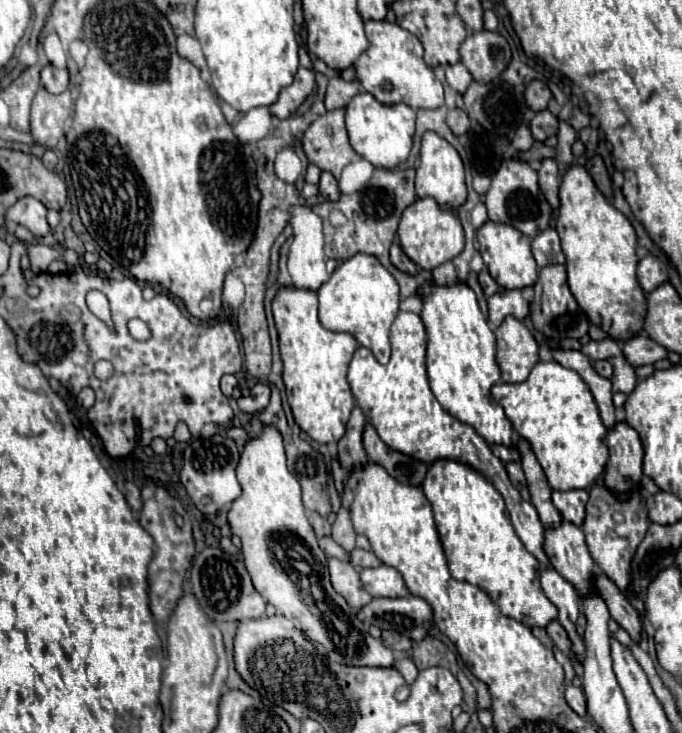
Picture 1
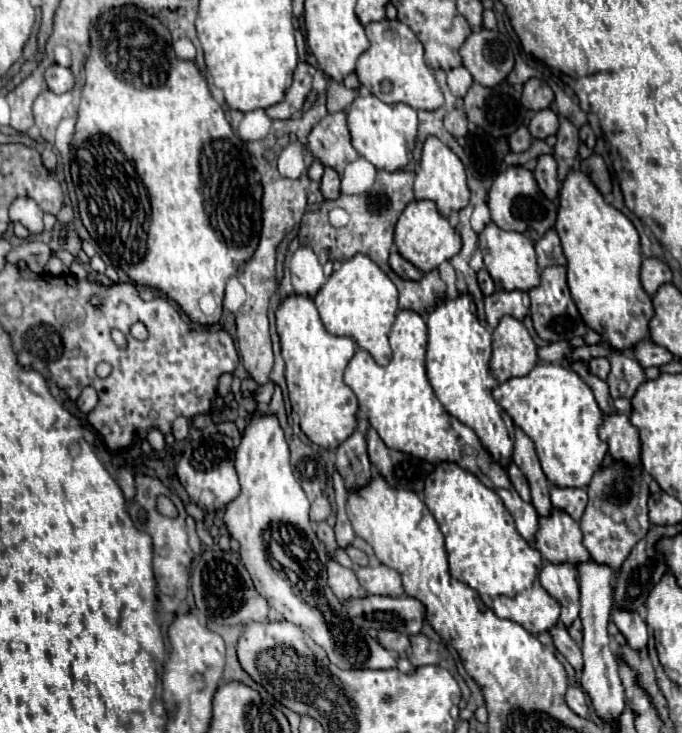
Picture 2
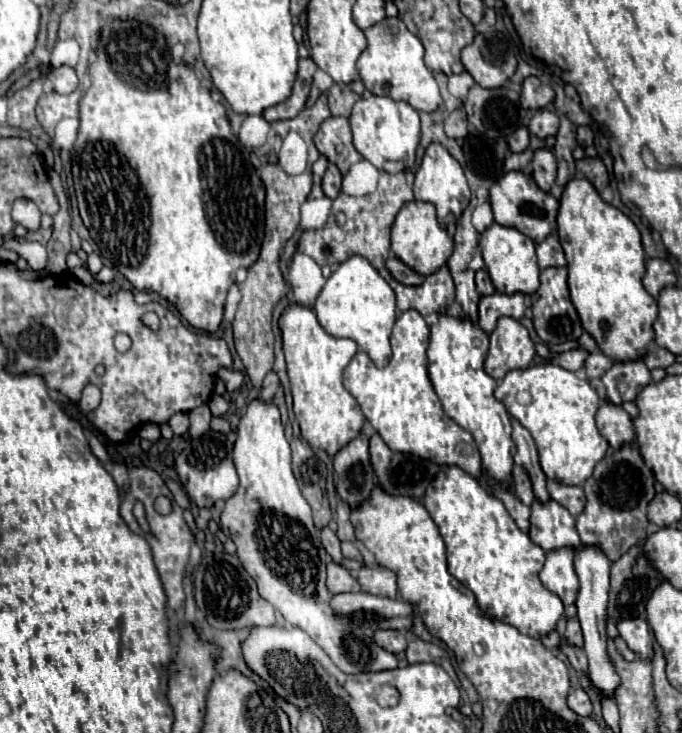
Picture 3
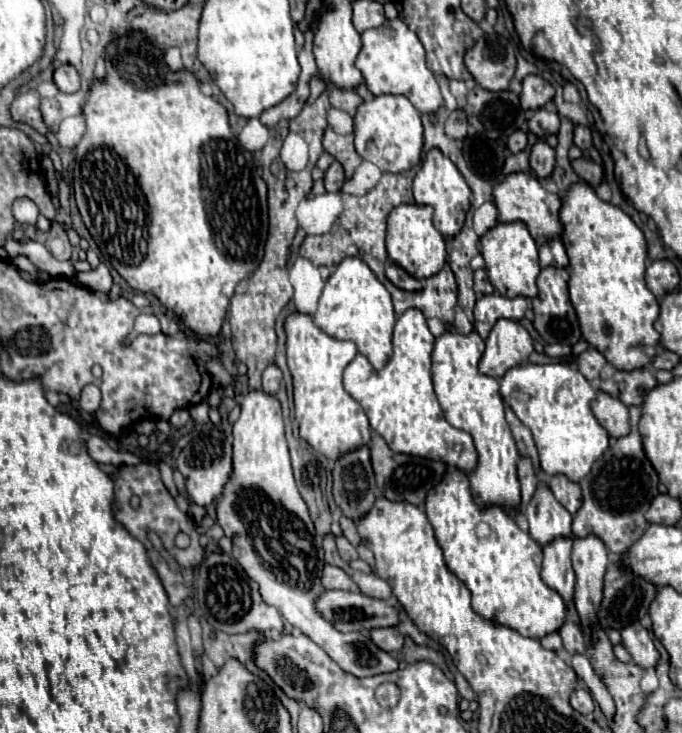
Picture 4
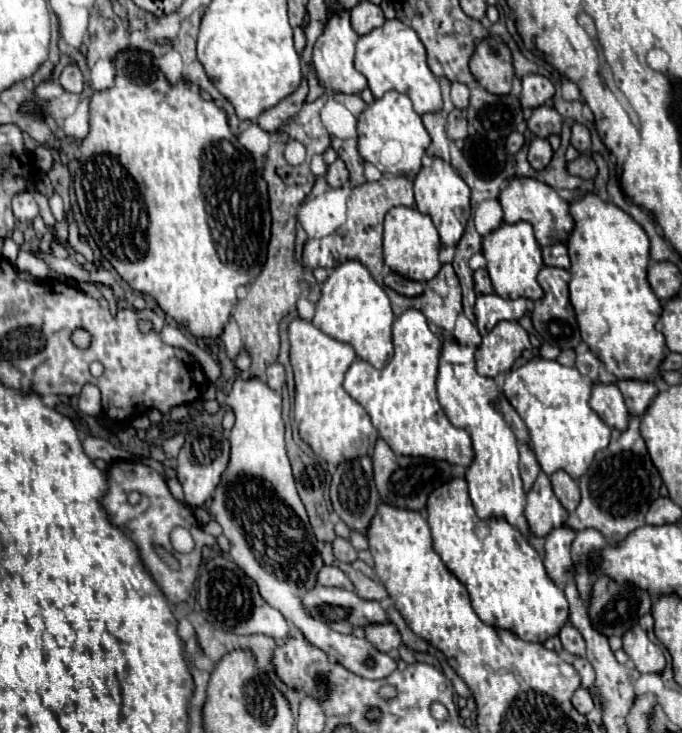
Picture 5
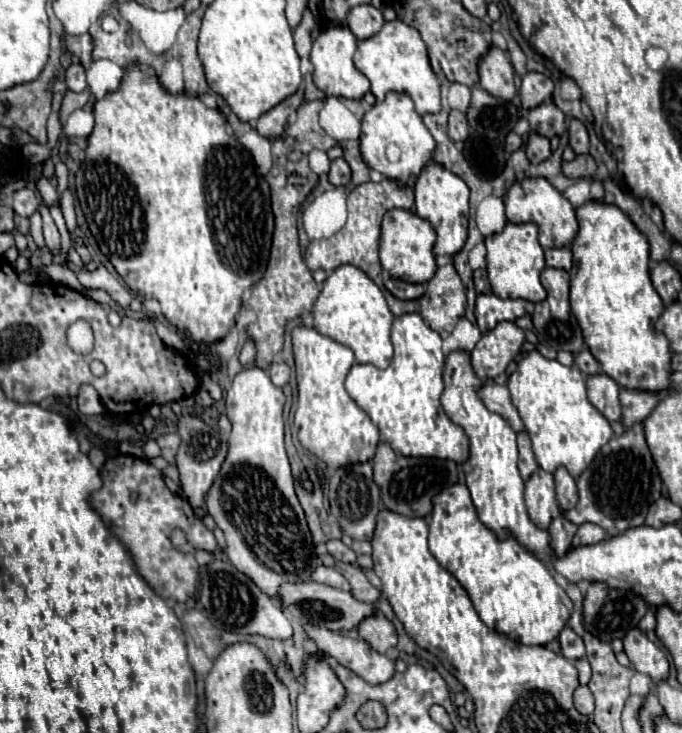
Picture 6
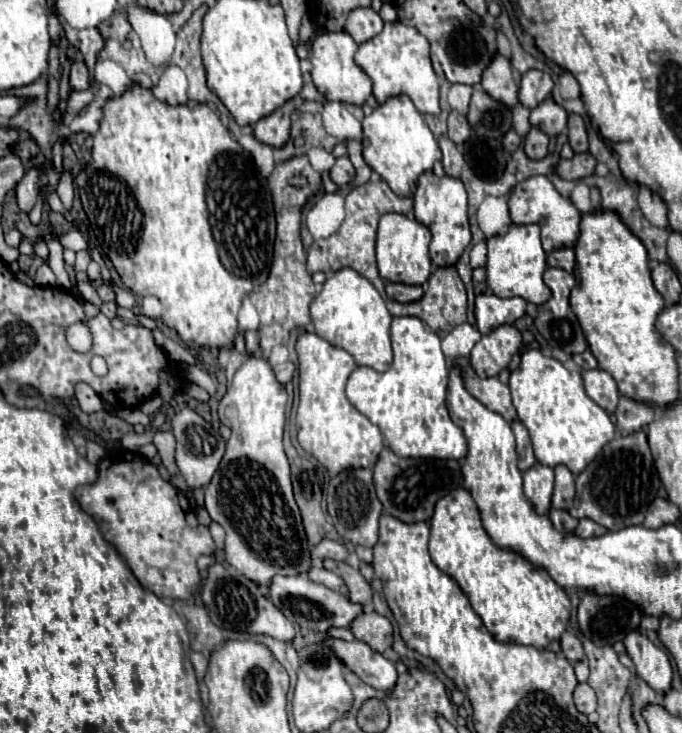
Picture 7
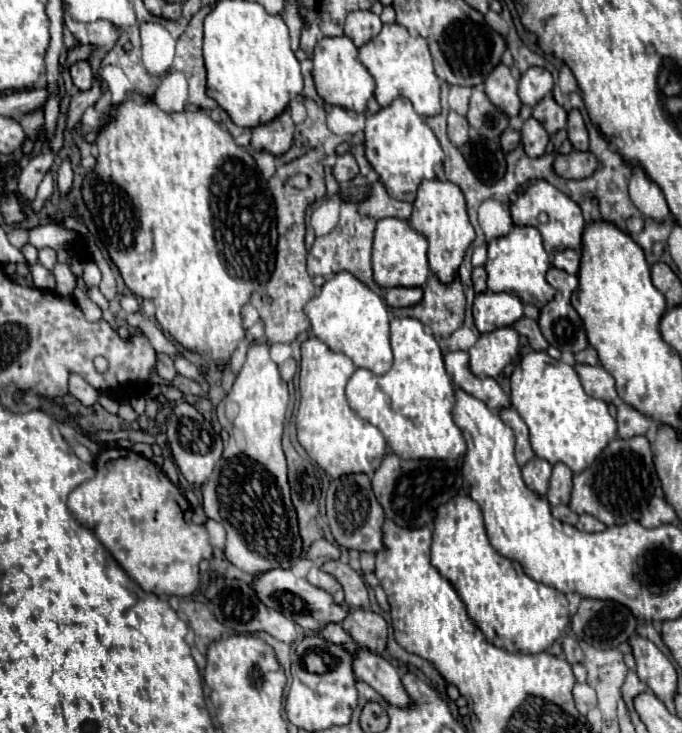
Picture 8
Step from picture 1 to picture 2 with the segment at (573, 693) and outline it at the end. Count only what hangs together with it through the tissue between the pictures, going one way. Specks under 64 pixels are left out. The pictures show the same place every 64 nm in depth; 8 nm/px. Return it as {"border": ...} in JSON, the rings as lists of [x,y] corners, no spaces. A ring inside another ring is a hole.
{"border":[[[568,686],[566,690],[566,704],[578,714],[588,716],[588,696],[580,686]]]}

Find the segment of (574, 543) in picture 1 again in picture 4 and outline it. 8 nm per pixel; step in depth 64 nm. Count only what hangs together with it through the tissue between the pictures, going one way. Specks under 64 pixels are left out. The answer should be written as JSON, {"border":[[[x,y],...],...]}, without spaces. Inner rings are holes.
{"border":[[[544,482],[538,484],[524,514],[528,518],[530,536],[542,546],[548,544],[548,540],[556,540],[556,536],[576,538],[572,532],[572,514],[552,496]]]}

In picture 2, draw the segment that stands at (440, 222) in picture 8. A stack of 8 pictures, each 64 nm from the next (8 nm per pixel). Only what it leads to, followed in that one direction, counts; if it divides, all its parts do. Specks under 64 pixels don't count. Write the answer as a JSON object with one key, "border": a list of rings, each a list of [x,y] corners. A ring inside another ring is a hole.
{"border":[[[428,136],[422,148],[422,160],[420,168],[416,172],[416,182],[414,182],[414,194],[418,200],[434,200],[442,216],[450,216],[452,212],[462,210],[468,204],[470,190],[466,186],[466,172],[460,162],[460,158],[436,136]]]}

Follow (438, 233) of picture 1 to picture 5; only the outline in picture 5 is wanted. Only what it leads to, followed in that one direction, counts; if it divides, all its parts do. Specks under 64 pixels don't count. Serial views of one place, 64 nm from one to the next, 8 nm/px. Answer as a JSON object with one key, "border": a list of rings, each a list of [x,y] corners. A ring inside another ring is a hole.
{"border":[[[396,206],[386,214],[384,222],[384,262],[390,266],[390,270],[418,282],[426,282],[438,274],[442,268],[440,262],[440,236],[434,228],[428,214],[418,212],[416,208],[408,206]]]}

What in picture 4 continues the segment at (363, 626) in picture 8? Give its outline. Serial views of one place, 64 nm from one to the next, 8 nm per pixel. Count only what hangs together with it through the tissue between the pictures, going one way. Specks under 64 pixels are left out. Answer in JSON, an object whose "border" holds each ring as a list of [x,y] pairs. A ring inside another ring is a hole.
{"border":[[[376,628],[370,632],[370,638],[384,652],[394,652],[404,648],[404,636],[400,634],[398,628]]]}

